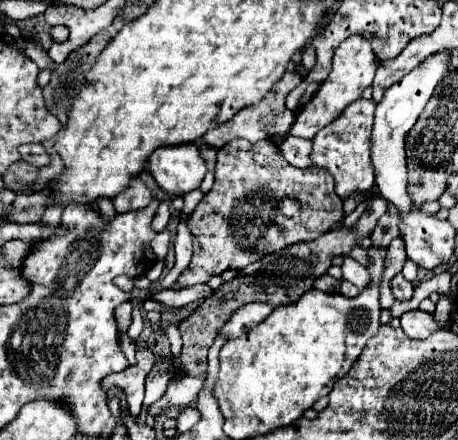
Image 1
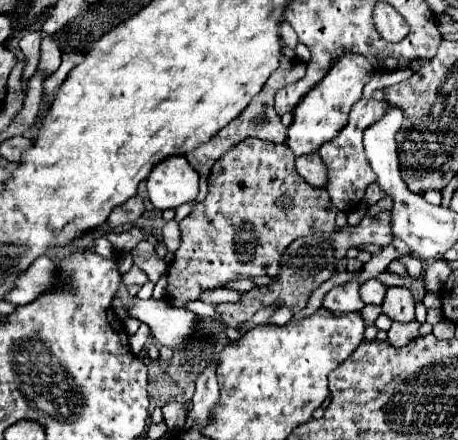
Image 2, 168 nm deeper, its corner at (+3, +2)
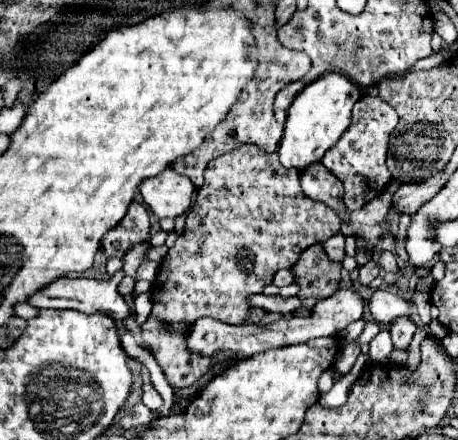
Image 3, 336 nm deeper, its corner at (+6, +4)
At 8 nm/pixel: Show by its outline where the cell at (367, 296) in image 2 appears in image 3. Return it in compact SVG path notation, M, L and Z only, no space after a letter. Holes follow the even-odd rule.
M375 290L367 304L373 320L377 322L391 322L393 318L409 316L407 300L393 290Z

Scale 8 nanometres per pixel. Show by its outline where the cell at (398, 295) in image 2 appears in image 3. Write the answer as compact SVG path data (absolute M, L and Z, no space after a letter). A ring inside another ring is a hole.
M403 316L403 318L395 318L391 324L389 324L389 332L393 334L393 344L395 348L407 348L413 334L415 334L417 326L411 318Z

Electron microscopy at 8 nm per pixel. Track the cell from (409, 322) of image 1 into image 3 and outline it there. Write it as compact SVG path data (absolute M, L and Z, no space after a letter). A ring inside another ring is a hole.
M381 330L369 344L369 358L371 358L371 362L389 364L391 350L393 350L391 334L389 334L389 330Z

